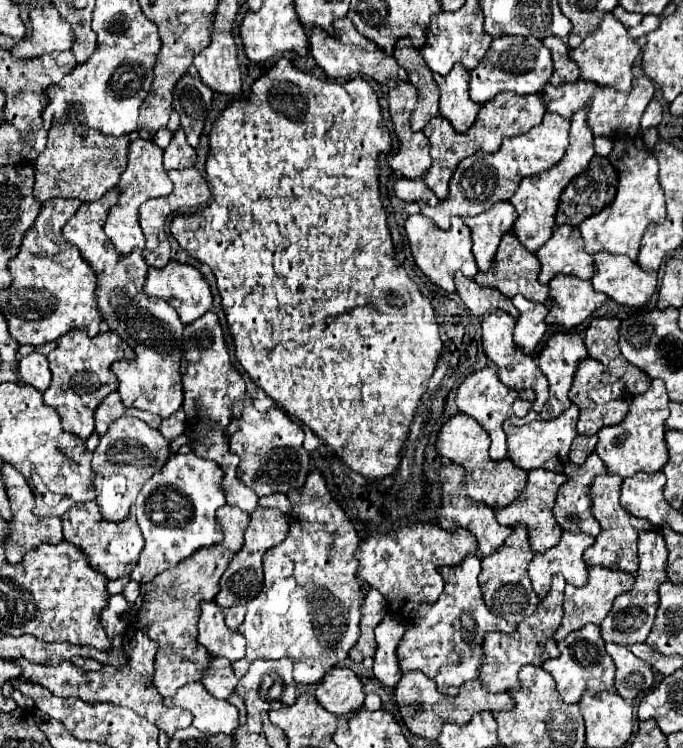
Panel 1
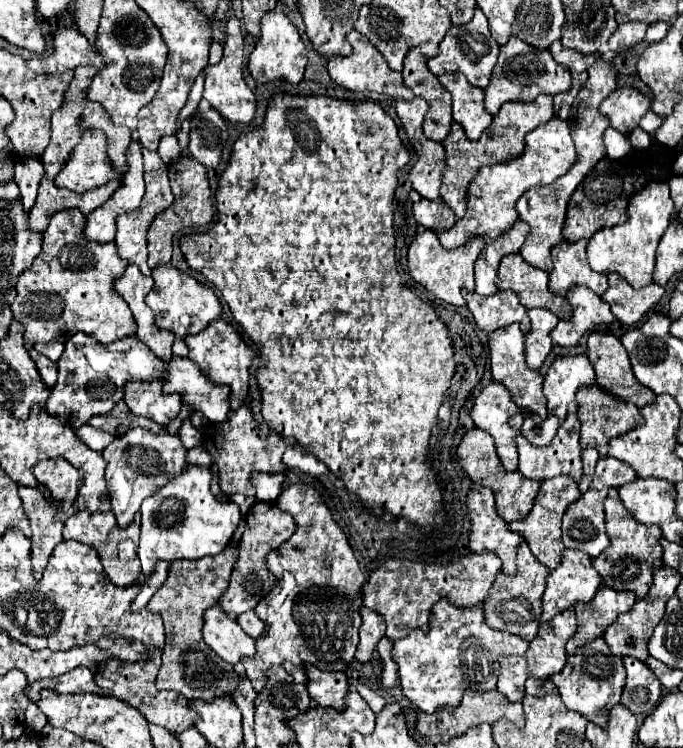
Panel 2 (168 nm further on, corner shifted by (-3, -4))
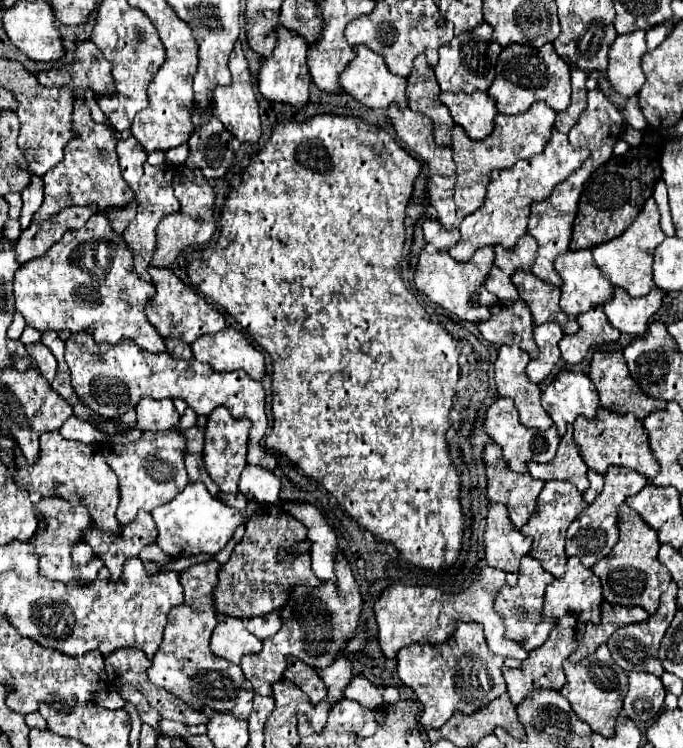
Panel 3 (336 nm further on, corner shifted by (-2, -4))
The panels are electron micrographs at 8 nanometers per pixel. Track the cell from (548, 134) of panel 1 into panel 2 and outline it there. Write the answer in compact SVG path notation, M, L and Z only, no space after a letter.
M552 118L550 122L538 126L526 136L526 152L520 158L496 166L484 166L482 170L478 170L468 190L466 216L462 220L456 220L452 230L438 236L440 244L444 248L460 248L476 236L488 236L488 238L502 236L518 220L518 212L516 212L518 198L534 186L552 184L556 178L564 176L576 160L578 154L570 138L568 122L562 122L560 118Z

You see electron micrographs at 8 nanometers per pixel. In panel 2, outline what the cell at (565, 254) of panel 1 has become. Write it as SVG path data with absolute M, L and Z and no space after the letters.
M580 240L580 242L562 242L558 246L554 246L552 250L552 260L554 260L554 270L550 272L550 292L552 294L558 294L558 296L566 296L570 292L572 286L584 286L588 290L592 290L594 294L602 296L608 288L608 278L604 274L598 274L594 272L590 266L588 266L588 260L586 260L586 240Z

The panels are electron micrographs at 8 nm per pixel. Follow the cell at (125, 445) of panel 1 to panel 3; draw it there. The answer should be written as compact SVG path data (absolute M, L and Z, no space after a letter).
M143 432L143 436L129 446L105 446L103 458L111 466L111 470L119 478L119 508L117 520L121 524L129 524L137 510L151 512L153 508L169 502L175 494L179 494L189 482L187 470L183 466L183 450L187 446L187 438L181 432Z

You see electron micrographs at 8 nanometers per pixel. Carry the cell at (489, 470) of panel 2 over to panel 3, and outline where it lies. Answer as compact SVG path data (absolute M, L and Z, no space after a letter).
M489 442L483 448L483 462L487 470L487 498L491 502L505 504L513 526L521 528L535 510L535 500L543 482L537 482L531 474L511 472L503 462L501 448L495 442Z

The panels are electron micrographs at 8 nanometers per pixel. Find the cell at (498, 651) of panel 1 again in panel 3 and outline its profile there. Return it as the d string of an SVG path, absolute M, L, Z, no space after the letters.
M565 618L561 622L555 622L545 644L541 644L537 650L531 650L527 660L523 660L521 668L505 668L503 678L507 682L507 692L511 696L511 702L519 704L527 696L527 692L533 688L555 688L555 690L559 690L567 682L561 664L571 652L575 652L577 644L579 644L579 636L581 636L581 626L579 626L577 618Z

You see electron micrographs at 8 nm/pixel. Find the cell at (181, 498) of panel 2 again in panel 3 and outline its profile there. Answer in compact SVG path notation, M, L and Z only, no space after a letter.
M189 482L183 492L165 502L163 506L151 510L155 526L159 530L155 544L169 556L193 556L193 554L217 554L233 538L235 528L245 522L245 518L219 498L213 498L203 482Z

